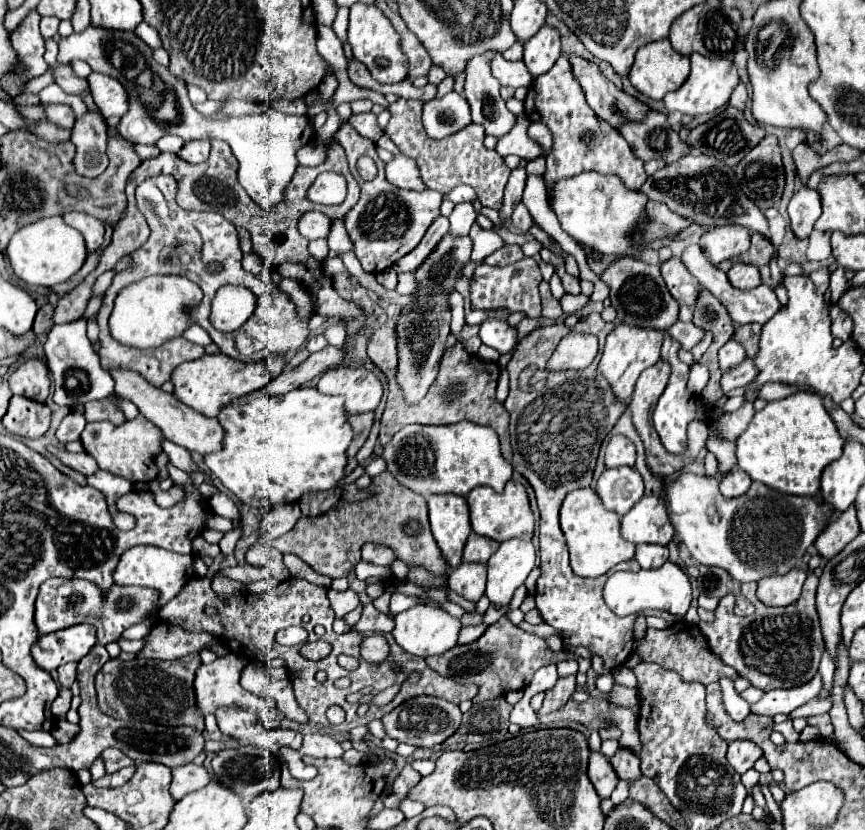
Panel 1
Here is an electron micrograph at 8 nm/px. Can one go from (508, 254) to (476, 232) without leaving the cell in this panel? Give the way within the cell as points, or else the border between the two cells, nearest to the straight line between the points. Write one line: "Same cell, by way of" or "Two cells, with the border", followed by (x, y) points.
Two cells, with the border (483, 263), (483, 261), (488, 256), (490, 256), (490, 254), (493, 254), (494, 252), (496, 252), (496, 250), (499, 250), (503, 247)

